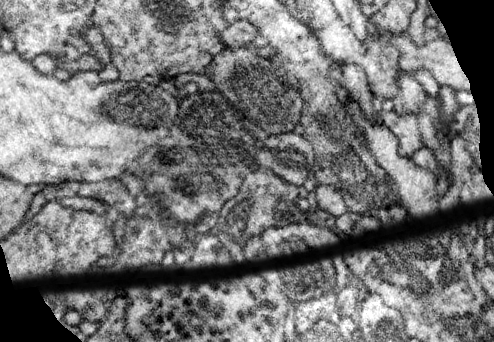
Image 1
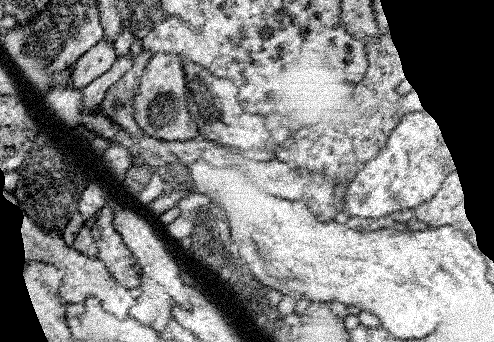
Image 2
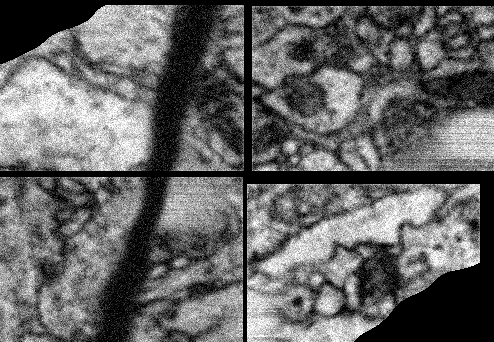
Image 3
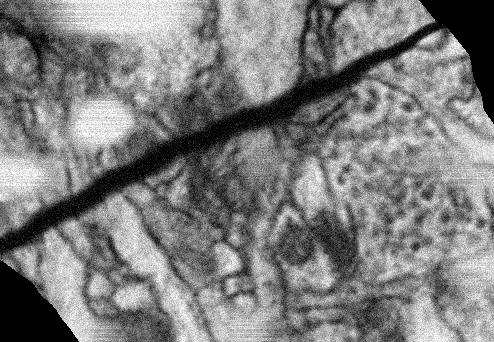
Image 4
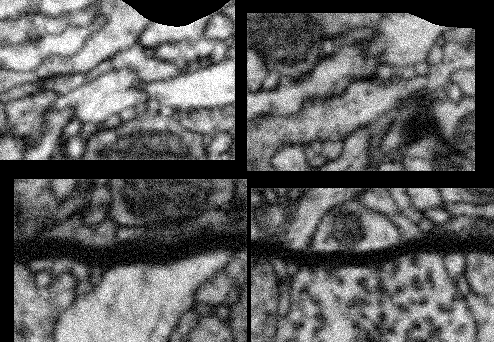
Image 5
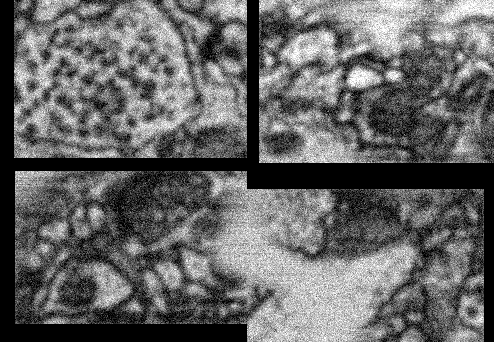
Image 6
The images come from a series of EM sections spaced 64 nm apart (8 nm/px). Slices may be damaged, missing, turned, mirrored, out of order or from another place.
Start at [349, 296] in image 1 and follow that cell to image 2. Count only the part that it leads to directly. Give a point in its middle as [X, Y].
[101, 56]

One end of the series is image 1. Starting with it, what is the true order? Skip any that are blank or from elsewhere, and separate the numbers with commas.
1, 3, 6, 4, 5, 2

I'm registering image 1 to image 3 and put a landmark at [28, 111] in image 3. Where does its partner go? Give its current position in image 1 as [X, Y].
[10, 125]

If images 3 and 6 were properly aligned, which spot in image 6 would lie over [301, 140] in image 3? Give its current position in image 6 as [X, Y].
[48, 259]

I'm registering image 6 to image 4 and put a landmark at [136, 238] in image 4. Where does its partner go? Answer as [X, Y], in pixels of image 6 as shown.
[478, 7]

